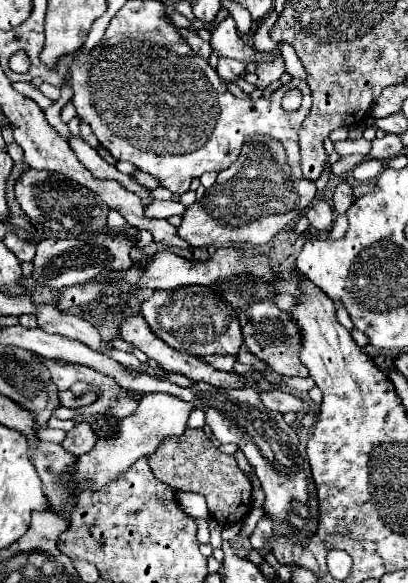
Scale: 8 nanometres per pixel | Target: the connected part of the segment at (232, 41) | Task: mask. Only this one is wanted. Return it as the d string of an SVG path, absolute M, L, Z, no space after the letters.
M225 17L217 29L211 33L211 47L217 51L221 57L231 57L243 63L271 63L275 61L277 53L275 51L255 51L253 45L247 45L235 31L235 21L233 17Z

